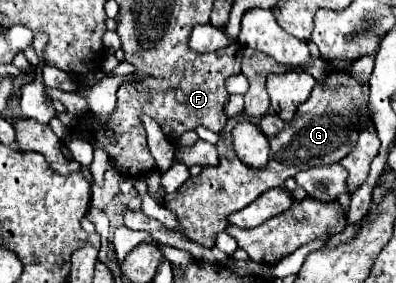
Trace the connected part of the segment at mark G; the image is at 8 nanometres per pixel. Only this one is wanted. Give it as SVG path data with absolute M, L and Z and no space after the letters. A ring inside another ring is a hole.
M345 71L327 73L323 81L313 87L309 99L301 103L295 119L291 119L285 129L277 133L277 137L269 139L273 157L269 159L265 169L253 171L251 167L245 167L237 157L221 159L217 167L205 167L199 177L187 179L181 185L181 193L177 193L175 197L167 197L165 207L177 215L183 233L191 241L203 247L213 247L215 235L227 227L227 217L247 207L263 191L283 185L289 177L295 177L295 173L303 169L339 163L339 159L353 151L361 131L361 117L371 117L367 99L367 83L357 81L351 73ZM219 187L223 189L223 193L219 193Z

